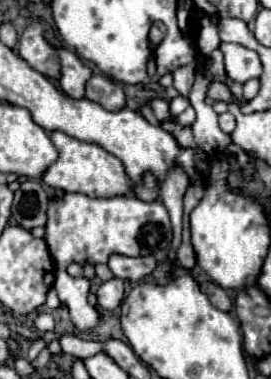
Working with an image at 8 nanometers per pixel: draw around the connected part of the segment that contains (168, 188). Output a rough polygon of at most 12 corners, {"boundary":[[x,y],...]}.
{"boundary":[[175,164],[161,186],[161,202],[169,210],[173,242],[169,260],[181,242],[183,194],[191,178]]}

